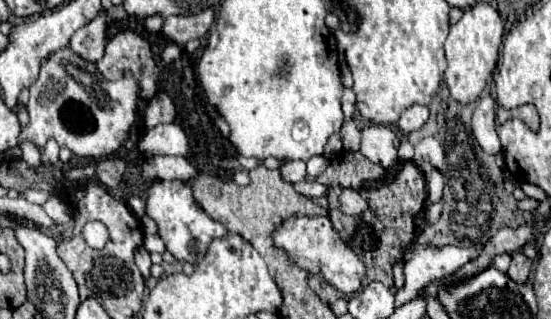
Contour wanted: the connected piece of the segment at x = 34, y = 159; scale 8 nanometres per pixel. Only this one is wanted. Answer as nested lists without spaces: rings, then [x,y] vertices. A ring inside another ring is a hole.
[[[22,144],[22,160],[28,164],[28,166],[42,166],[42,156],[40,152],[34,148],[34,144]]]

